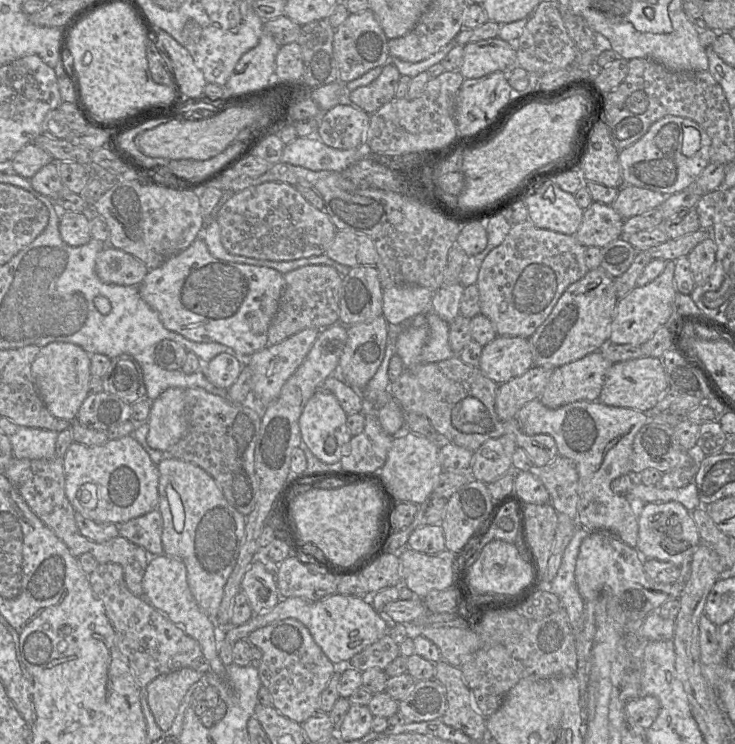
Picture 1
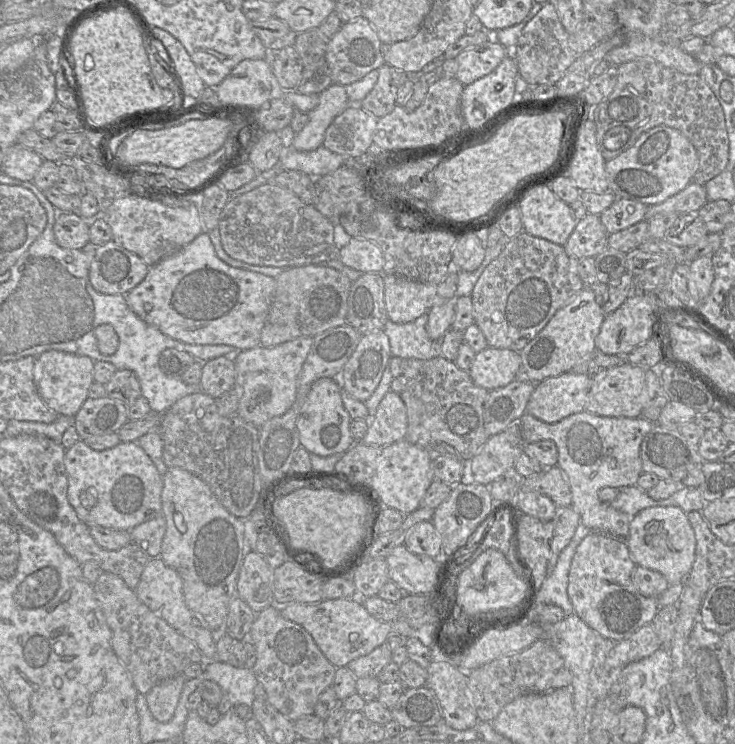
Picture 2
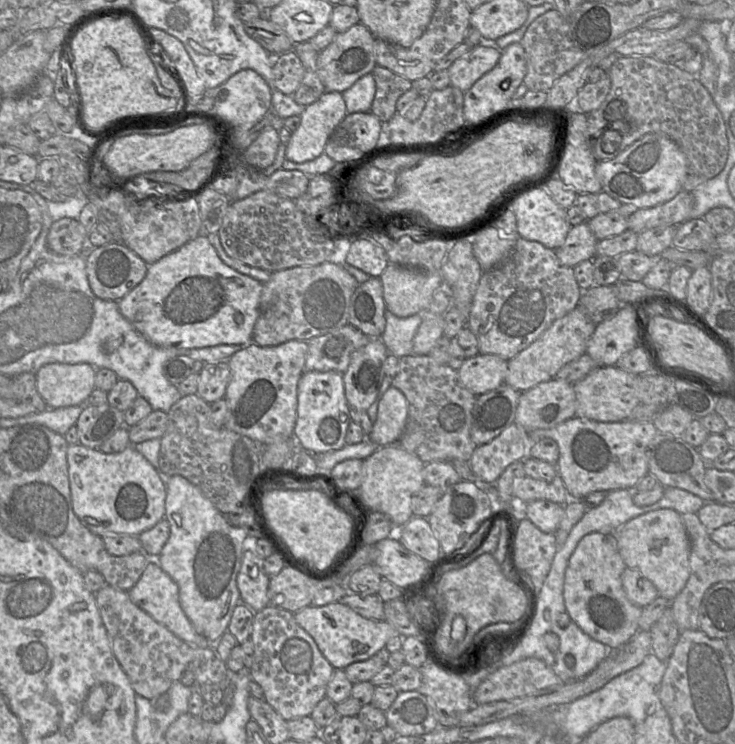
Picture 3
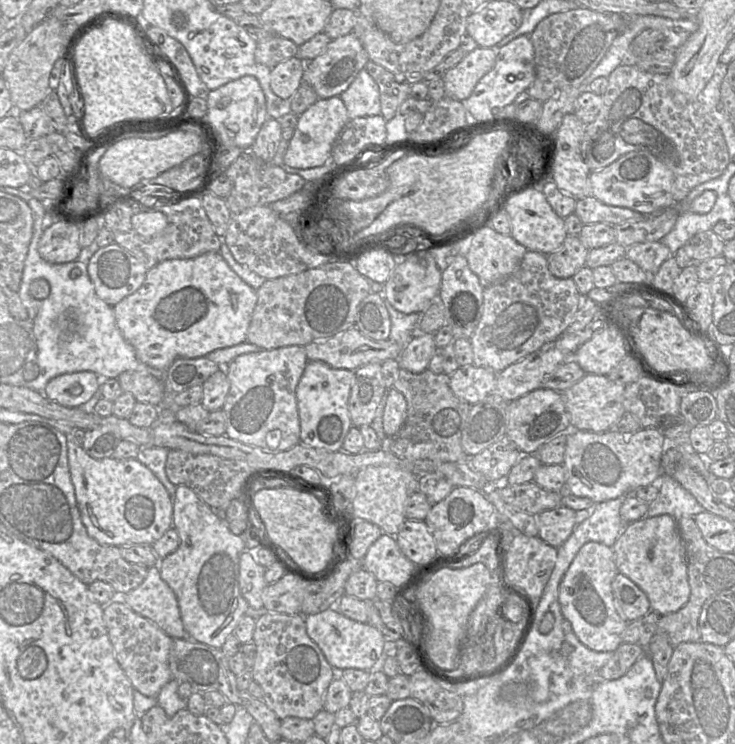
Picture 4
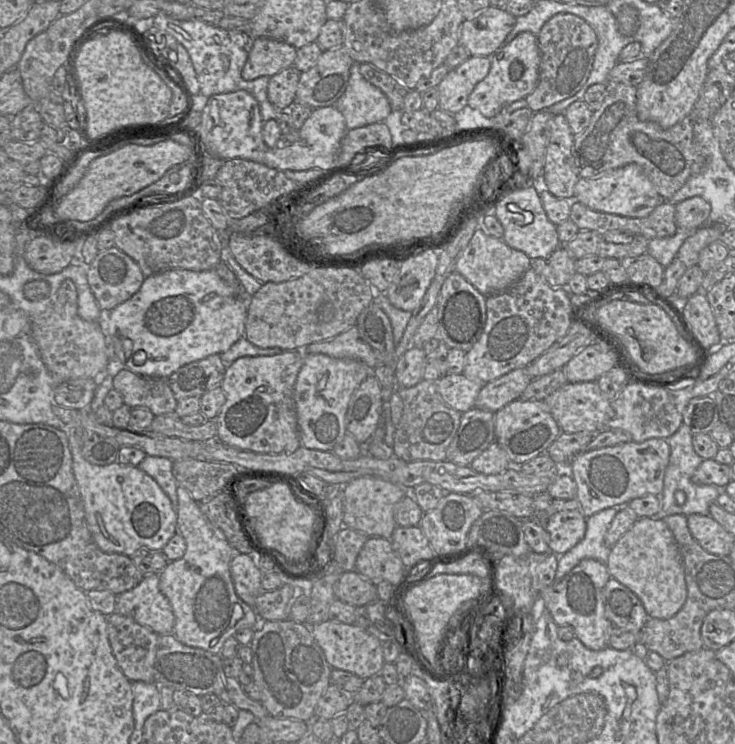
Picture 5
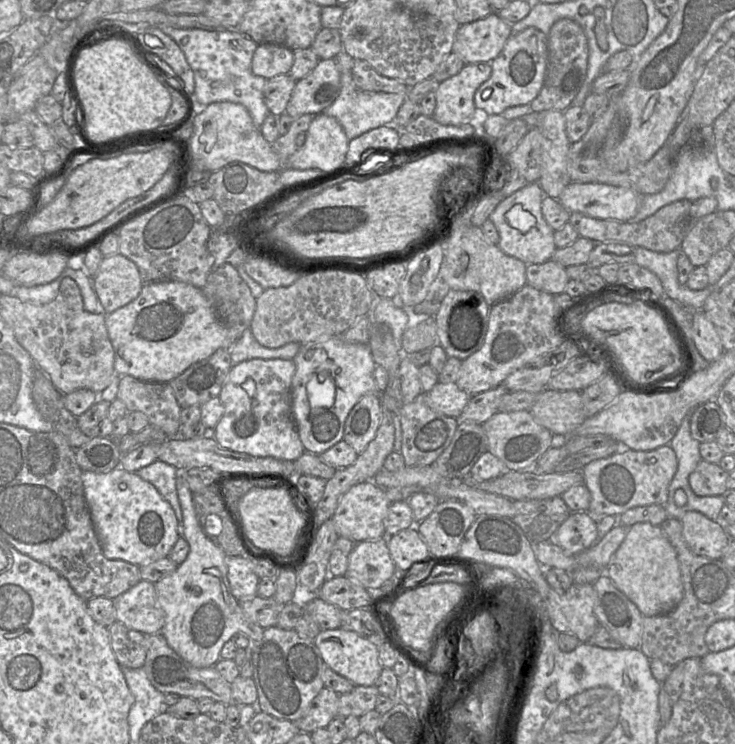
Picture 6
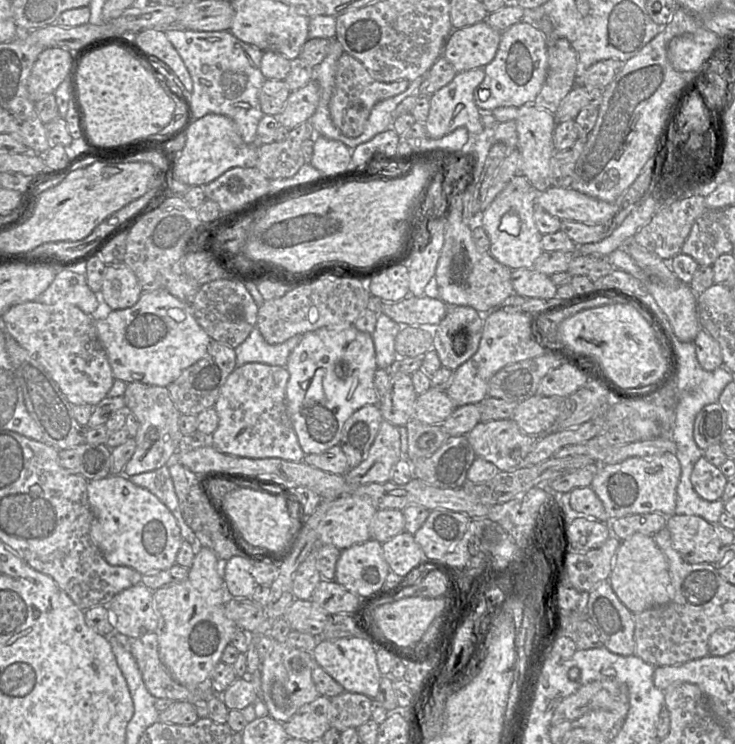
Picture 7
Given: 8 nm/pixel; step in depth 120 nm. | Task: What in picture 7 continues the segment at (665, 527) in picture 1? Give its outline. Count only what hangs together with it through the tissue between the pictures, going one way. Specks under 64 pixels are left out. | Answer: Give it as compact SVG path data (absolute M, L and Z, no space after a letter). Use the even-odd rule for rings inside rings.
M634 533L621 541L608 580L618 598L632 613L665 605L673 598L668 562L653 535Z

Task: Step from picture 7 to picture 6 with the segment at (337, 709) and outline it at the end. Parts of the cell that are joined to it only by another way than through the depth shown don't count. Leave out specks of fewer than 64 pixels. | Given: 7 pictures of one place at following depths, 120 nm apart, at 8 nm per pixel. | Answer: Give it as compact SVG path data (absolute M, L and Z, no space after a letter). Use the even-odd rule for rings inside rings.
M376 685L355 686L350 692L339 695L338 717L346 718L361 715L375 709L379 696Z

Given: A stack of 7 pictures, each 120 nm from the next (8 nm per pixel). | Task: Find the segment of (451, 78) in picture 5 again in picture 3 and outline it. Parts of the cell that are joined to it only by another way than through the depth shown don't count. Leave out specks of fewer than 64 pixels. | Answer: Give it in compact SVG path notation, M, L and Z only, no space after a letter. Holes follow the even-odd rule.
M477 45L448 68L451 85L465 92L484 74L492 70L501 57L501 50Z

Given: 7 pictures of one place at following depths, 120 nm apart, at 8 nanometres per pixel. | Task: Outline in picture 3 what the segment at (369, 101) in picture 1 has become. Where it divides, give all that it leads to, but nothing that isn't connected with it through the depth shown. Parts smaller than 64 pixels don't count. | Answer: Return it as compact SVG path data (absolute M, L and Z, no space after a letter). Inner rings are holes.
M377 64L371 73L376 83L376 92L370 112L380 122L388 122L397 112L397 100L412 88L412 82Z

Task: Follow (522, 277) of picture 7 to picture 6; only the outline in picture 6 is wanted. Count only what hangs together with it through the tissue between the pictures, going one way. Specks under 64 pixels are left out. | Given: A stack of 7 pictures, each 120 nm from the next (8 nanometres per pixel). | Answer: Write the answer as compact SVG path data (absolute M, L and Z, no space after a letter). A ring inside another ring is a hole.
M552 259L541 264L529 264L526 266L526 283L552 295L562 293L569 280L565 268Z

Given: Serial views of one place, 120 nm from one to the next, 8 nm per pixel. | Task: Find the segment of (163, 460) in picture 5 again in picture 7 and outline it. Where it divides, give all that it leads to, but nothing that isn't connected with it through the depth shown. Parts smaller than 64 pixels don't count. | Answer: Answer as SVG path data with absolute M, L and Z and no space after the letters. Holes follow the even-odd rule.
M164 465L156 470L136 474L128 478L135 485L145 488L155 495L167 506L176 521L184 520L168 466Z

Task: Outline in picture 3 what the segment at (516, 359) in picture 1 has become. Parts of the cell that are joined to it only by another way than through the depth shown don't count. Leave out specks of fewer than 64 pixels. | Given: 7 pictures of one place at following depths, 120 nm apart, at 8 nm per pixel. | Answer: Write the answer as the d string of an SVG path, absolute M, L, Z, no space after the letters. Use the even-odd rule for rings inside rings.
M478 354L466 358L457 372L460 384L479 396L505 383L508 361L493 354Z

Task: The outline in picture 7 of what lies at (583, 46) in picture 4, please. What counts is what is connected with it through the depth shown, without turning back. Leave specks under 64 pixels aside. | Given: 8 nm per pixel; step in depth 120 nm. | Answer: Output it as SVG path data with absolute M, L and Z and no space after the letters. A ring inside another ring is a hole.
M558 38L547 48L547 55L548 70L546 80L533 105L554 115L561 101L576 85L577 53L566 38Z

